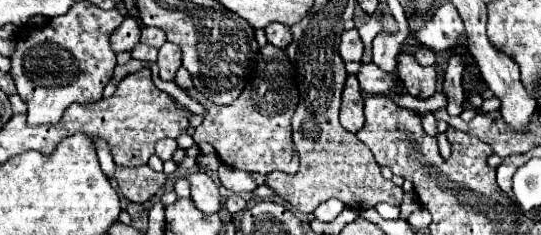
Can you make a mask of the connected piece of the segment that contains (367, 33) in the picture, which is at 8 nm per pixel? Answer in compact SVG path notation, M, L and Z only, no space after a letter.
M371 16L368 23L365 23L358 29L361 40L364 44L364 53L361 60L362 63L372 62L372 41L381 30L381 21L376 16Z

